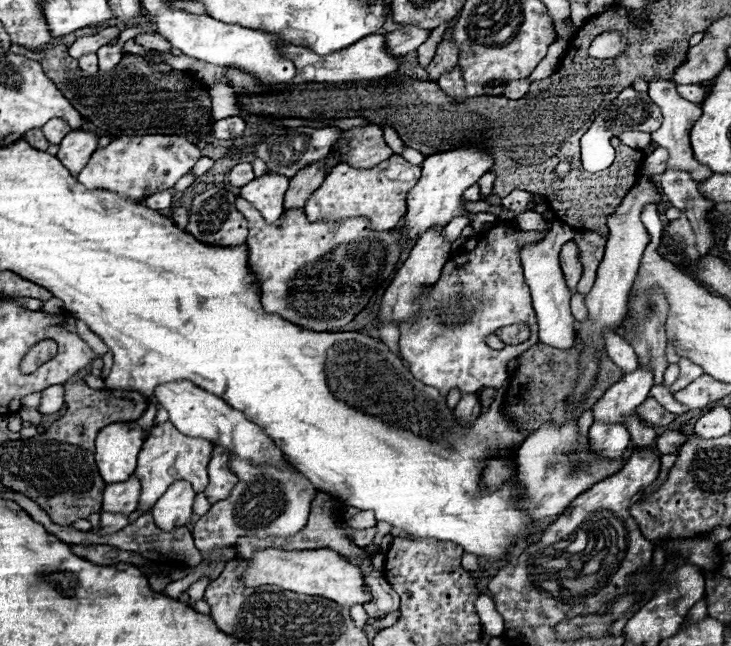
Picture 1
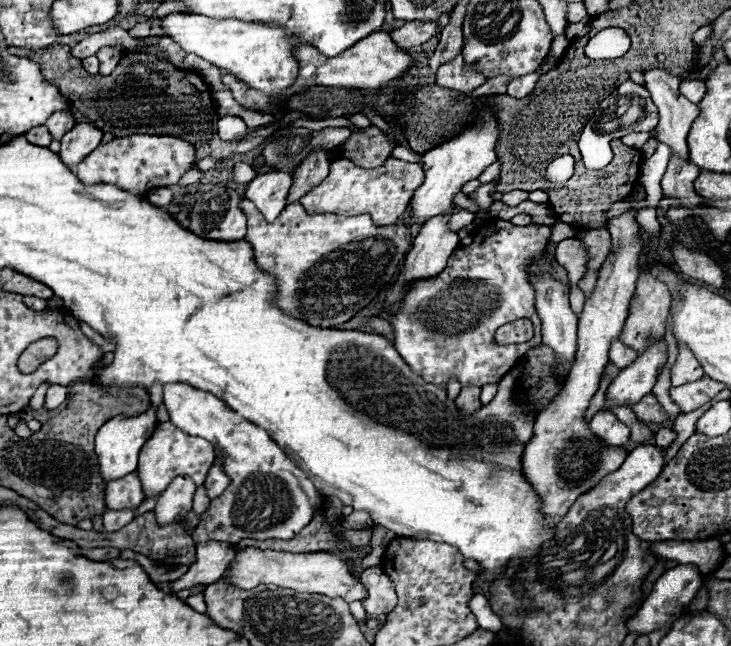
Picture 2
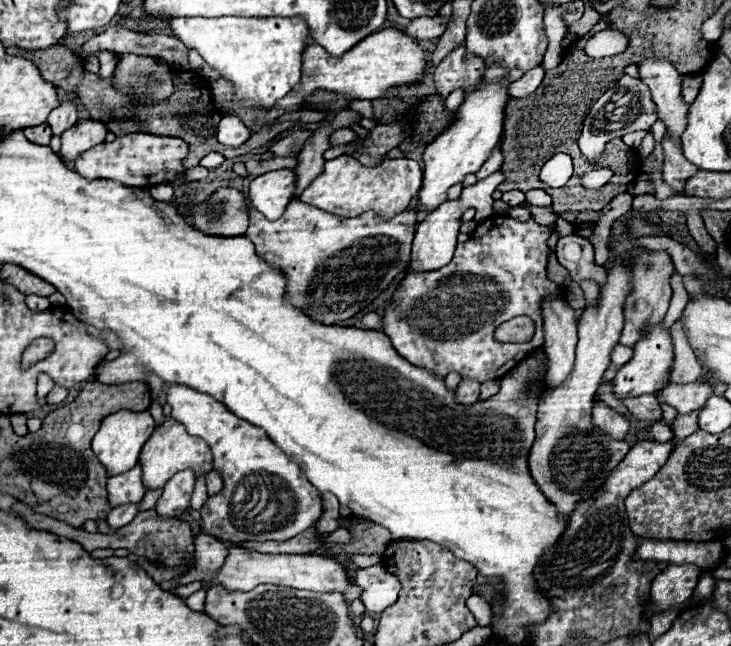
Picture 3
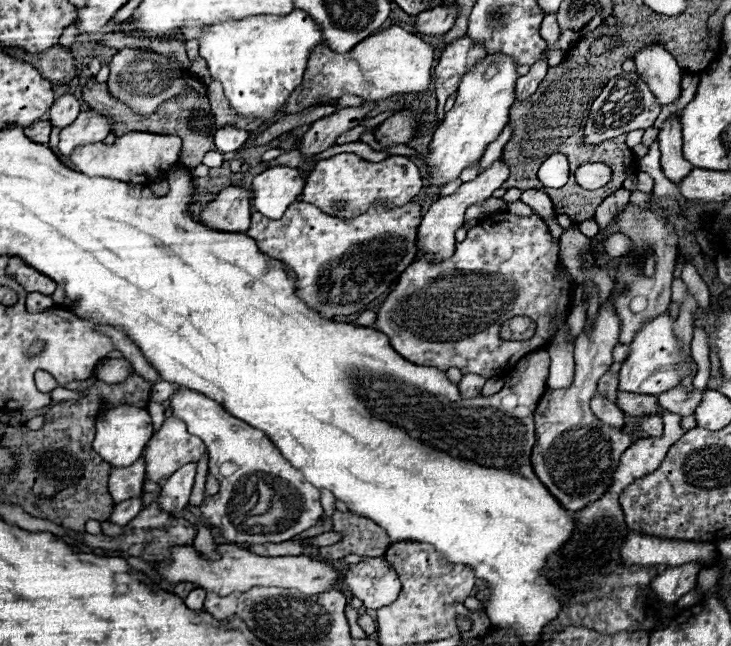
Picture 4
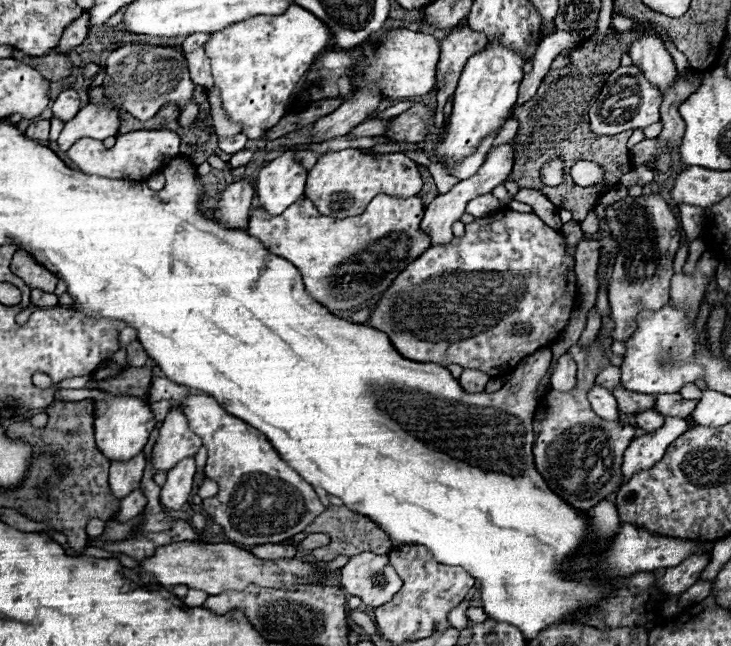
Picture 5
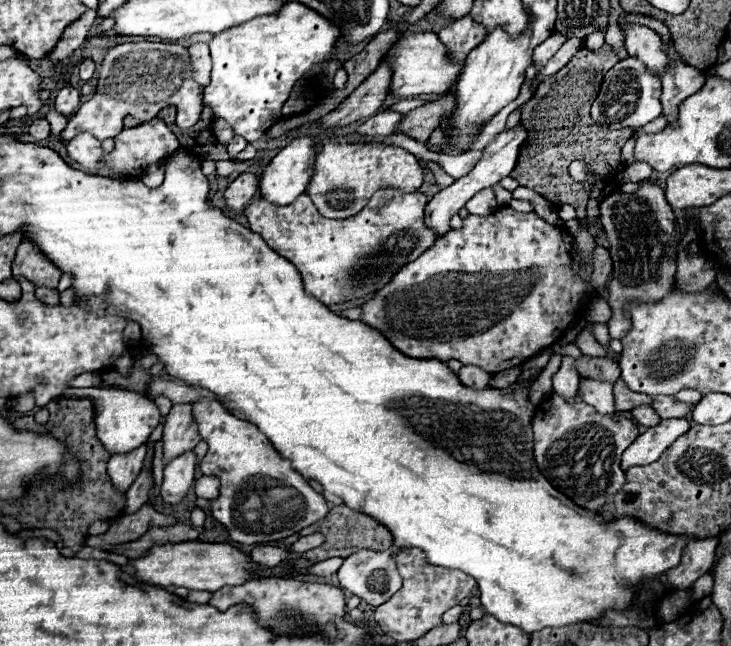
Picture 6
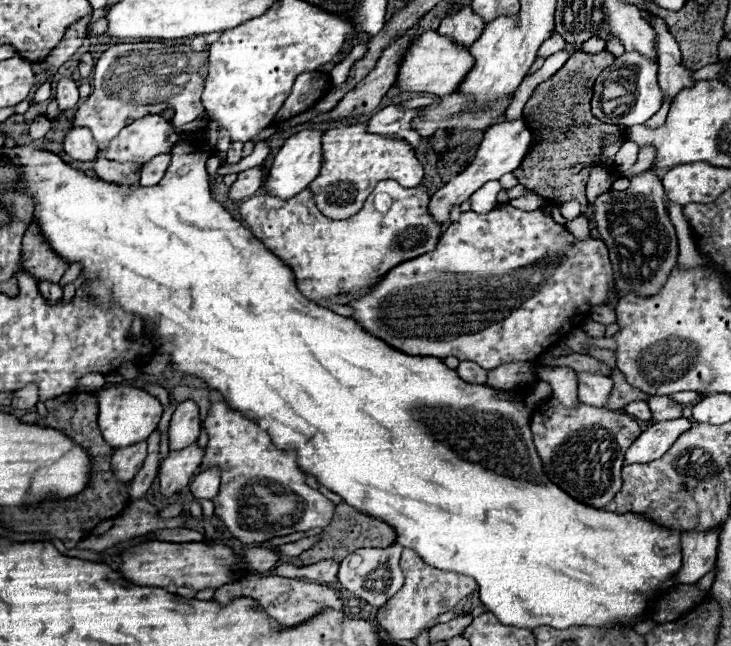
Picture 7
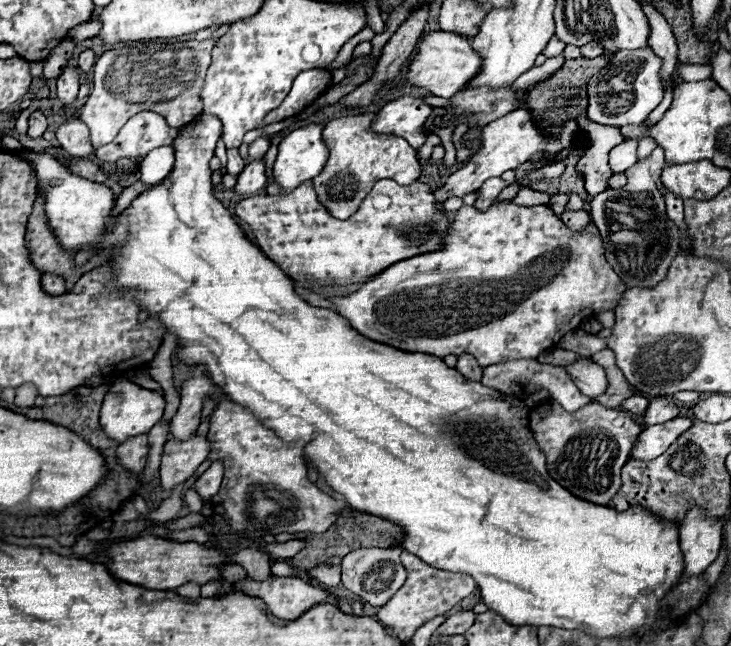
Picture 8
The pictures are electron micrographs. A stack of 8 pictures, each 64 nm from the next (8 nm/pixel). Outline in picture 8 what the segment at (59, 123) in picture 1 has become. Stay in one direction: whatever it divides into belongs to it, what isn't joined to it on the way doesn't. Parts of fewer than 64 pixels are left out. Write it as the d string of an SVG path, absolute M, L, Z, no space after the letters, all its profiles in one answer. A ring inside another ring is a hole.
M66 66L64 72L58 76L58 86L56 86L56 96L64 104L72 104L76 100L80 88L80 70L76 66Z

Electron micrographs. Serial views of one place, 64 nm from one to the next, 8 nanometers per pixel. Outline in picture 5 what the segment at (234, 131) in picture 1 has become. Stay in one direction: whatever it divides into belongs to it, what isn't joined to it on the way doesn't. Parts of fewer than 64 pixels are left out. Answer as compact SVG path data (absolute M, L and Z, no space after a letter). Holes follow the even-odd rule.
M236 134L232 138L220 138L220 148L226 154L236 154L236 152L246 148L246 142L248 142L248 138L244 134Z

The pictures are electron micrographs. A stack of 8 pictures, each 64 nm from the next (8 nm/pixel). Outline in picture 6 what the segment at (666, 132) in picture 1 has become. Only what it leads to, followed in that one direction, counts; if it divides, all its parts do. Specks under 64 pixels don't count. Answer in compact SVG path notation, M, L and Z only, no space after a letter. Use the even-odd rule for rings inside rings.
M622 12L618 16L618 26L622 28L626 36L626 50L628 54L634 54L640 58L648 70L654 70L656 74L662 76L662 70L666 68L666 54L662 54L662 40L660 36L642 24L622 24L622 20L628 14Z

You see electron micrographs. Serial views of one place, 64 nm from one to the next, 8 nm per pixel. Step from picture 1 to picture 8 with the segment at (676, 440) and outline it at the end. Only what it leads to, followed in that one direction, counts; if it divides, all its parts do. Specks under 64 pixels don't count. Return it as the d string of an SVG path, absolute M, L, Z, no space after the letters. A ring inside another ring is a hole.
M630 396L626 398L622 404L622 410L628 410L632 414L644 414L646 412L646 406L648 406L648 398L642 398L642 396Z

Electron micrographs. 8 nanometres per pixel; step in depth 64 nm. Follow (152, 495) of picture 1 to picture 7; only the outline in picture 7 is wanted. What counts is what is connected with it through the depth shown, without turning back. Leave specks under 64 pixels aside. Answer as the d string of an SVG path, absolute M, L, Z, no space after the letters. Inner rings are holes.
M184 400L176 406L176 412L168 426L170 448L178 450L180 446L190 446L200 436L200 420L198 420L198 404L194 400Z

